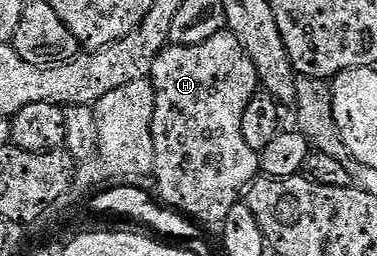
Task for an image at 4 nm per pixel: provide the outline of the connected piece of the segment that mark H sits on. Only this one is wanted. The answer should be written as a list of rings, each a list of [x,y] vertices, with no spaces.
[[[223,30],[196,46],[170,44],[156,62],[152,62],[148,79],[154,88],[152,181],[158,187],[157,199],[191,221],[221,225],[232,206],[240,203],[246,189],[260,176],[259,153],[244,142],[244,130],[240,127],[244,122],[244,109],[260,88],[256,66],[238,39],[230,31]]]

